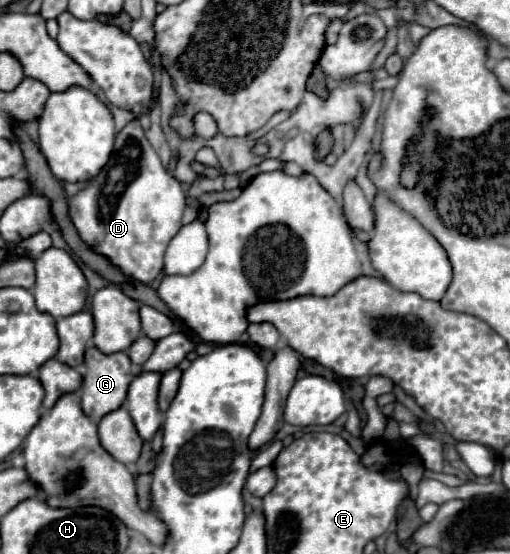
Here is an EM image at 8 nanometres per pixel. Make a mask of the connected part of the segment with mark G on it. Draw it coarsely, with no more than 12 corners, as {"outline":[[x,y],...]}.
{"outline":[[87,347],[81,409],[119,409],[135,367],[127,353]]}

